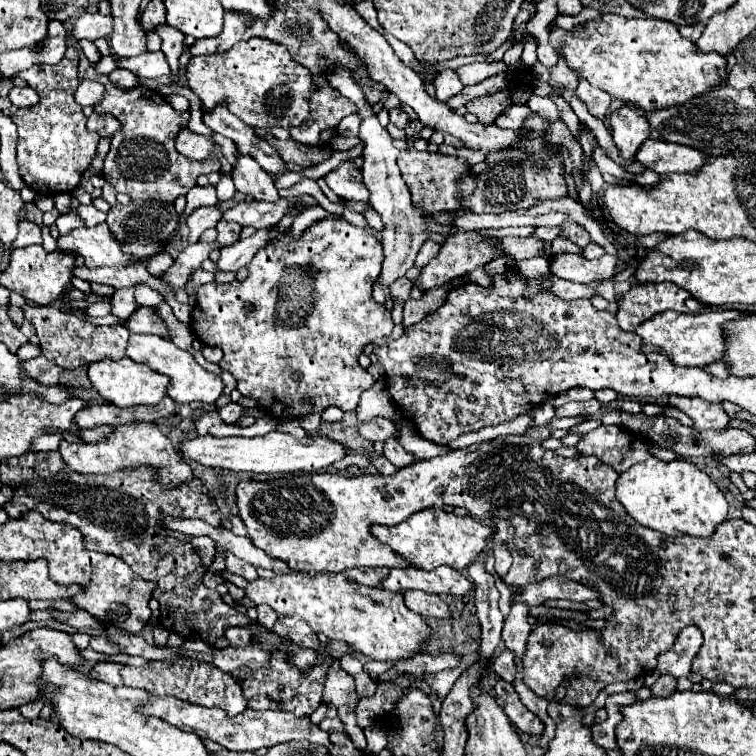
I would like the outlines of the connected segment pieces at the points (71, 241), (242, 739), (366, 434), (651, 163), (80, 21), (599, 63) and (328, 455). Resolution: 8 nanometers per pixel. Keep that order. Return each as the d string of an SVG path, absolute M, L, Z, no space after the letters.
M100 223L92 229L74 229L68 235L58 237L58 249L82 255L88 269L128 267L130 263L136 263L136 257L122 251L122 245L112 237L106 223Z
M152 697L152 701L142 707L146 715L160 717L182 731L190 731L200 735L202 739L212 739L220 743L222 747L230 751L256 751L262 747L274 747L280 743L288 741L310 741L312 745L328 745L330 743L330 733L322 731L318 725L310 721L310 717L296 717L292 713L284 711L252 711L246 709L236 717L228 717L222 709L218 707L202 707L202 705L192 705L188 701L178 701L178 699L160 699Z
M374 417L368 421L358 421L358 431L368 441L384 441L396 435L396 425L386 417Z
M648 139L638 149L636 159L660 175L668 175L668 173L692 173L694 175L708 157L686 145Z
M84 13L76 19L74 27L72 27L72 35L76 39L98 39L98 37L108 37L112 33L112 15L92 15L92 13Z
M608 13L602 19L586 21L582 31L564 37L562 55L568 67L576 69L590 85L644 111L688 103L688 99L718 87L728 77L724 55L698 51L690 39L678 33L674 23L658 19L626 19Z
M270 431L264 437L196 437L182 445L182 453L206 467L220 467L230 471L248 471L248 473L294 473L306 471L316 473L330 467L334 461L346 457L346 447L330 437L308 433L304 439L292 435Z

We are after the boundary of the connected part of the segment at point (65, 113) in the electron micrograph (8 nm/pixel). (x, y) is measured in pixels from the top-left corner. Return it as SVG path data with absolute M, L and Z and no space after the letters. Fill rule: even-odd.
M64 57L56 65L34 65L20 71L16 77L24 79L40 95L40 103L36 107L18 109L12 117L12 121L18 125L16 159L20 177L38 195L70 193L80 185L82 173L90 167L100 139L96 133L86 131L86 115L74 101L74 91L80 83L78 64Z

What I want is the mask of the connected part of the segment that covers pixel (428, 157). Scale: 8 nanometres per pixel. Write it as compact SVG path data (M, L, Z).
M402 151L398 155L398 167L402 171L404 183L412 193L412 201L432 215L440 211L460 211L462 199L466 195L472 195L478 183L476 173L470 171L472 167L464 163L464 159L450 159L450 155L440 155L440 151Z

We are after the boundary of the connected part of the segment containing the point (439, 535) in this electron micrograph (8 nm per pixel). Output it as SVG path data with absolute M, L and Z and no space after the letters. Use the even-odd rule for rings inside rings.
M438 507L422 509L396 527L384 527L384 525L372 527L372 535L378 541L388 543L398 555L406 557L414 567L428 571L440 565L450 565L456 571L468 569L468 565L472 565L486 551L486 541L488 537L492 537L492 533L494 533L492 527L484 525L482 521L476 521L468 515L458 517Z

